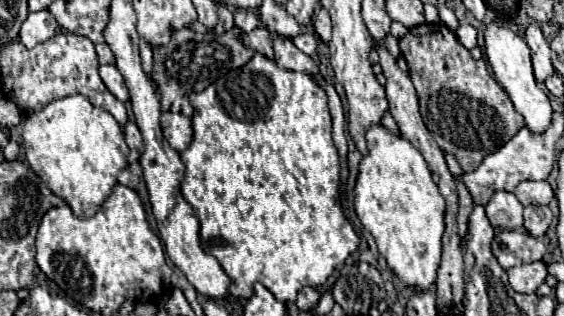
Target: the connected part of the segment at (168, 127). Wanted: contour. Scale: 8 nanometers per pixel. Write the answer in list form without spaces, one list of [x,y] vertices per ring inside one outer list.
[[[162,112],[160,124],[162,124],[164,138],[168,140],[168,144],[176,152],[184,152],[190,146],[190,142],[192,142],[192,124],[190,124],[190,118],[186,118],[184,114]]]

